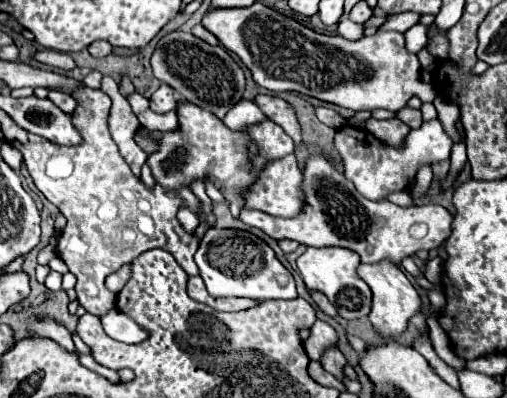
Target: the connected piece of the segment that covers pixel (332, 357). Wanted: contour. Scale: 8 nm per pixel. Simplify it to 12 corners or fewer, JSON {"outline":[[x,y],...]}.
{"outline":[[337,347],[327,349],[321,355],[325,371],[339,381],[343,375],[345,357]]}

